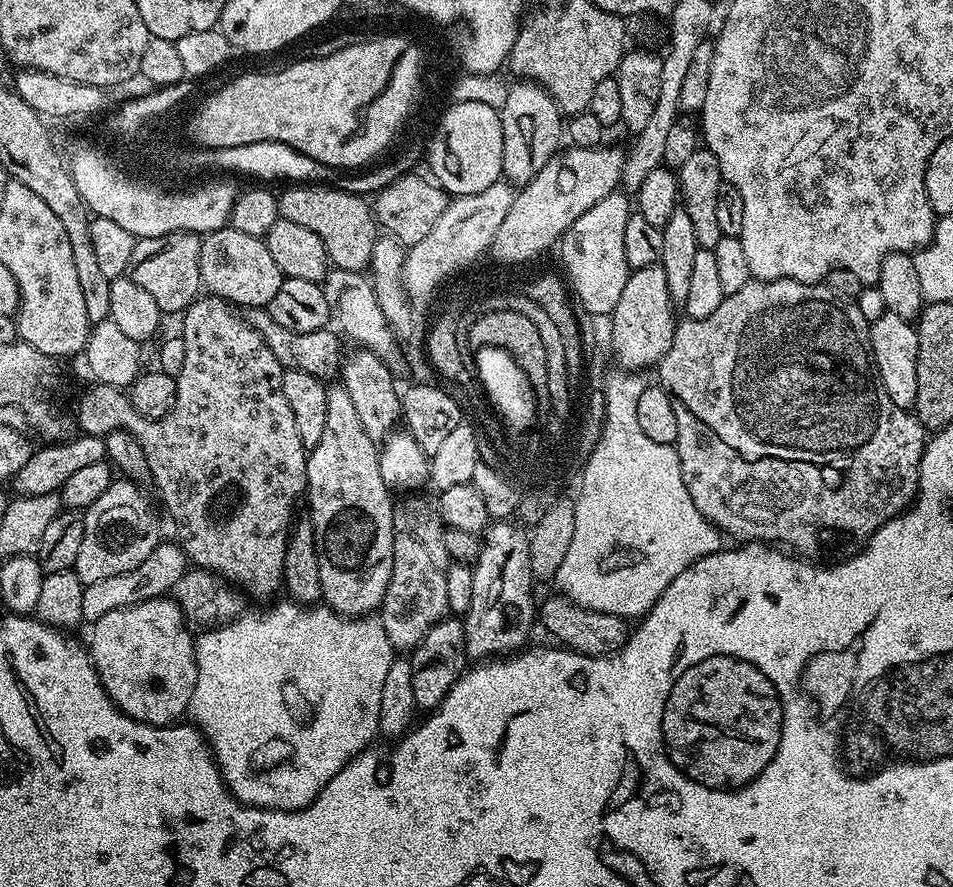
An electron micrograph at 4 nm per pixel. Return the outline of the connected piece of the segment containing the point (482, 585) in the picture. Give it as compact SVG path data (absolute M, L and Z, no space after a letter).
M496 520L489 523L482 536L480 552L471 565L473 594L469 610L463 613L462 619L466 650L472 658L500 658L521 651L529 643L532 623L535 625L538 620L538 602L532 598L534 577L530 566L529 533L519 523L512 523L516 522Z

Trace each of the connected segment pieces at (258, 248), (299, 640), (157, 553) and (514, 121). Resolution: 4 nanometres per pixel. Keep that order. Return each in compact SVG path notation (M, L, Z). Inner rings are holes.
M231 226L207 233L200 241L200 282L211 295L221 296L233 306L267 308L270 298L278 294L284 273L278 270L267 243L259 236L242 234Z
M284 598L281 604L273 608L264 608L253 616L241 614L229 620L223 626L212 626L201 631L195 637L196 665L198 666L198 682L194 686L194 694L190 705L190 716L195 727L199 728L208 741L220 765L220 773L224 775L224 783L232 791L233 796L242 803L254 808L280 808L283 812L297 812L313 804L316 796L343 768L361 752L380 732L380 707L382 706L382 682L386 682L386 674L394 659L394 649L390 638L386 638L386 630L375 615L363 618L342 616L327 606L309 606L298 604L291 598Z
M160 543L154 550L150 550L150 554L146 554L146 562L134 566L134 570L126 570L122 574L114 574L110 578L98 578L98 582L84 585L82 594L84 620L91 622L103 618L105 614L110 614L110 610L167 597L172 591L174 582L178 582L178 578L182 578L182 574L188 571L189 567L190 561L179 543Z
M521 79L509 87L506 102L499 105L498 111L502 122L503 179L513 186L529 184L538 174L538 170L542 170L542 166L546 166L546 162L550 162L550 158L561 147L560 107L545 88L531 80Z

